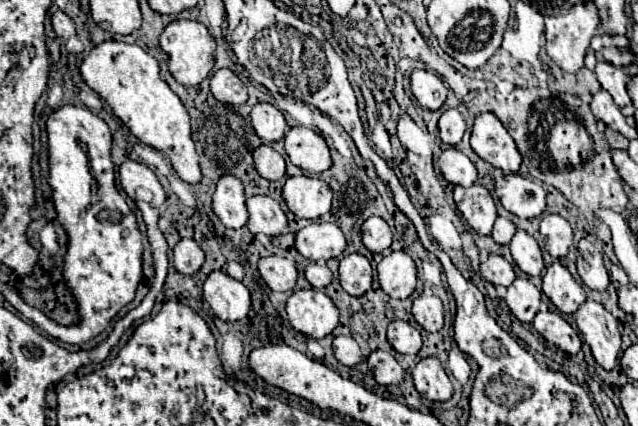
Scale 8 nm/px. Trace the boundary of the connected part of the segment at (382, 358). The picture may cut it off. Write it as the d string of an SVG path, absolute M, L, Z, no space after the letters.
M376 350L370 354L368 368L372 370L378 384L394 386L404 380L404 368L398 364L398 360L392 354L384 350Z

